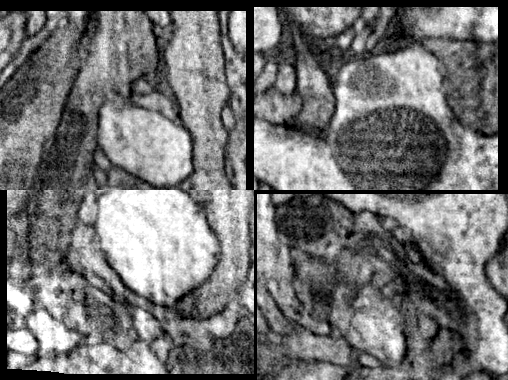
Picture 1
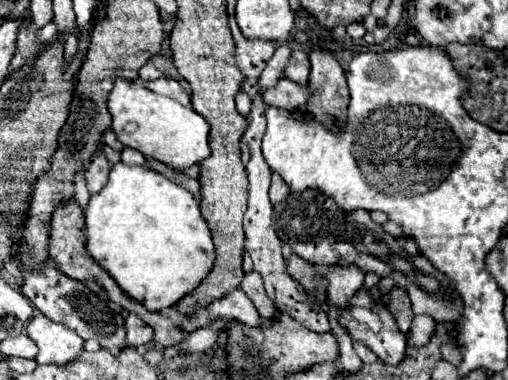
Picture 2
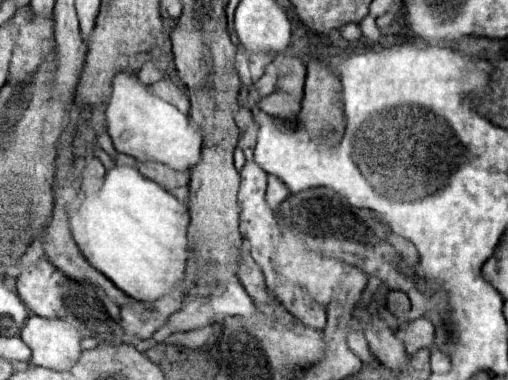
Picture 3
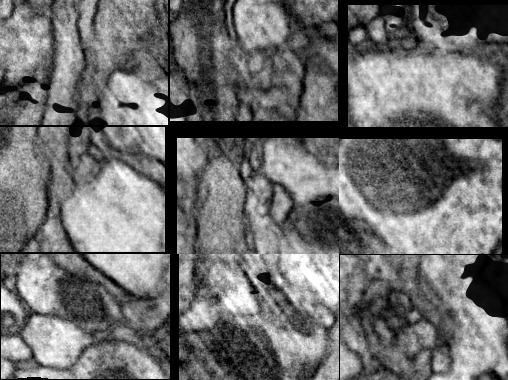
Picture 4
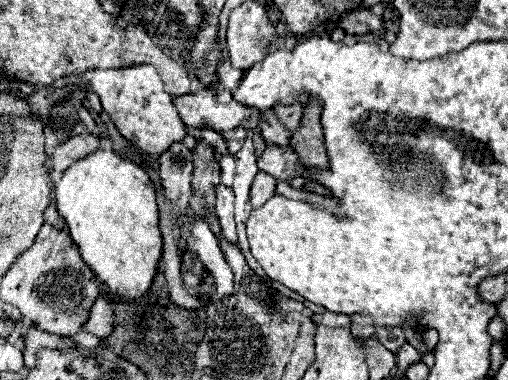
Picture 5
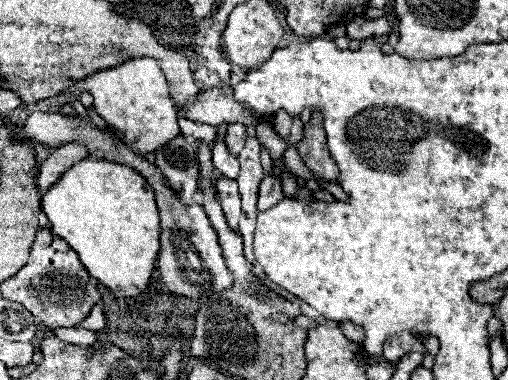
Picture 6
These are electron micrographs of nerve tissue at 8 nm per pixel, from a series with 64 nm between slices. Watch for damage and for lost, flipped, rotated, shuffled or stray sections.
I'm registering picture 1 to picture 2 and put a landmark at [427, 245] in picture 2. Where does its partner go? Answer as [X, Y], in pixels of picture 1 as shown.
[428, 255]

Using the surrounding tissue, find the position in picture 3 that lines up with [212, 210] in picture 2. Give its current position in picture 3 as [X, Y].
[203, 214]

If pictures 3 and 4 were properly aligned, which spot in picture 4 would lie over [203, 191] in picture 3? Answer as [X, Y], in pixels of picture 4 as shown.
[210, 202]

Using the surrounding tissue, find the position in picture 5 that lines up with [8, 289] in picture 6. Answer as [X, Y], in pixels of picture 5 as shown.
[4, 286]

